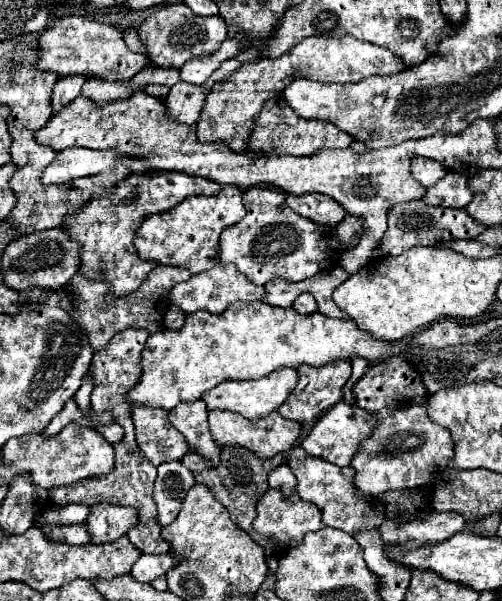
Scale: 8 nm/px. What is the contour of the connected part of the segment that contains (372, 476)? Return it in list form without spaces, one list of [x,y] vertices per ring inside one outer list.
[[[426,404],[402,410],[382,408],[380,412],[376,412],[376,418],[380,418],[378,426],[364,442],[360,442],[360,448],[352,458],[352,466],[356,470],[356,490],[362,496],[376,498],[390,490],[430,486],[452,458],[454,442],[450,438],[450,432],[428,420]]]

